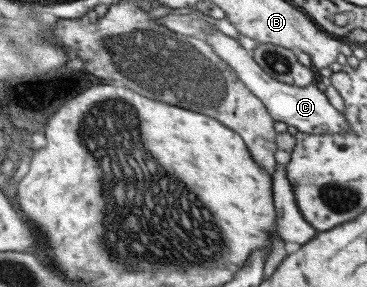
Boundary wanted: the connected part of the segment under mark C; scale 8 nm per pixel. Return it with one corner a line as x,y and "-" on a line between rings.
207,29
202,39
220,56
232,69
238,79
262,102
264,108
271,115
273,121
282,121
288,126
295,127
303,134
343,133
349,131
349,123
342,113
330,106
324,92
318,90
314,84
306,87
296,87
280,83
264,73
253,60
249,51
244,50
237,40
230,38
216,29

